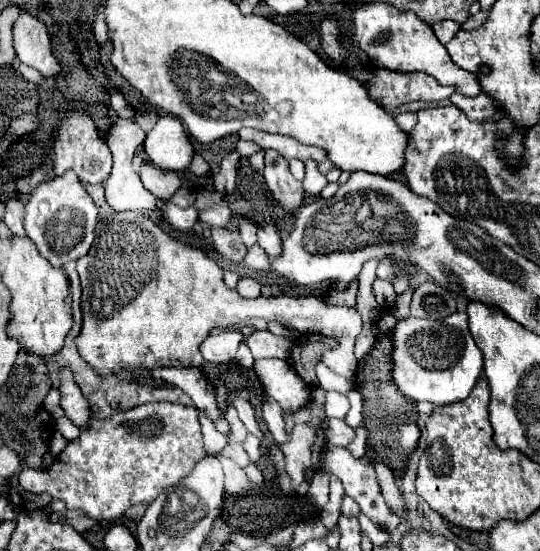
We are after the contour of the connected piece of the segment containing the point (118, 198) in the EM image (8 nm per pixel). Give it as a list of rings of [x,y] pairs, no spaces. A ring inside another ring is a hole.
[[[121,117],[111,125],[111,129],[105,137],[105,141],[113,153],[113,171],[111,171],[109,179],[105,181],[105,199],[113,211],[145,211],[145,213],[149,213],[149,211],[161,209],[165,205],[163,201],[159,201],[155,195],[151,195],[143,187],[137,171],[133,169],[133,155],[135,155],[137,147],[145,141],[145,137],[147,135],[137,125],[137,121],[129,121],[129,119],[121,119]]]

